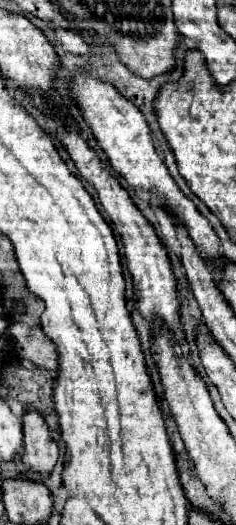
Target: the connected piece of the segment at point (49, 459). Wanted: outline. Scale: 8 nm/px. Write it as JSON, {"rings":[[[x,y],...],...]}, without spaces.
{"rings":[[[24,406],[22,414],[24,454],[22,462],[36,472],[50,472],[58,460],[58,446],[50,436],[44,416],[34,406]]]}

